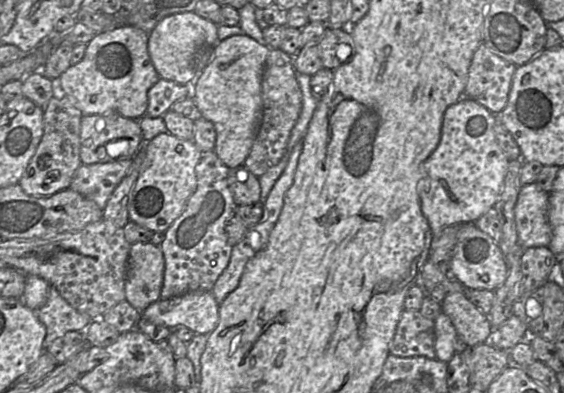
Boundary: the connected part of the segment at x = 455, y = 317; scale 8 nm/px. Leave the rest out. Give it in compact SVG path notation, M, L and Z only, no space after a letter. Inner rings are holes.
M464 291L448 292L441 309L454 325L458 339L468 347L488 342L493 331L488 316L471 303Z

